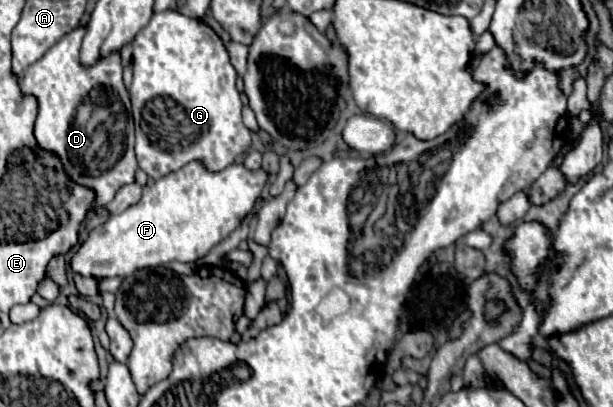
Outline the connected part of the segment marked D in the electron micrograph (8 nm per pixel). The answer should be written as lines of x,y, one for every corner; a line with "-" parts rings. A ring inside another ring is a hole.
78,28
56,42
26,70
20,90
24,96
34,96
38,100
38,118
34,124
38,146
60,158
62,168
72,182
88,186
96,194
96,206
106,206
124,184
134,182
138,170
134,154
134,120
130,114
130,98
122,82
120,56
112,54
94,66
84,68
78,58
82,36
84,28

